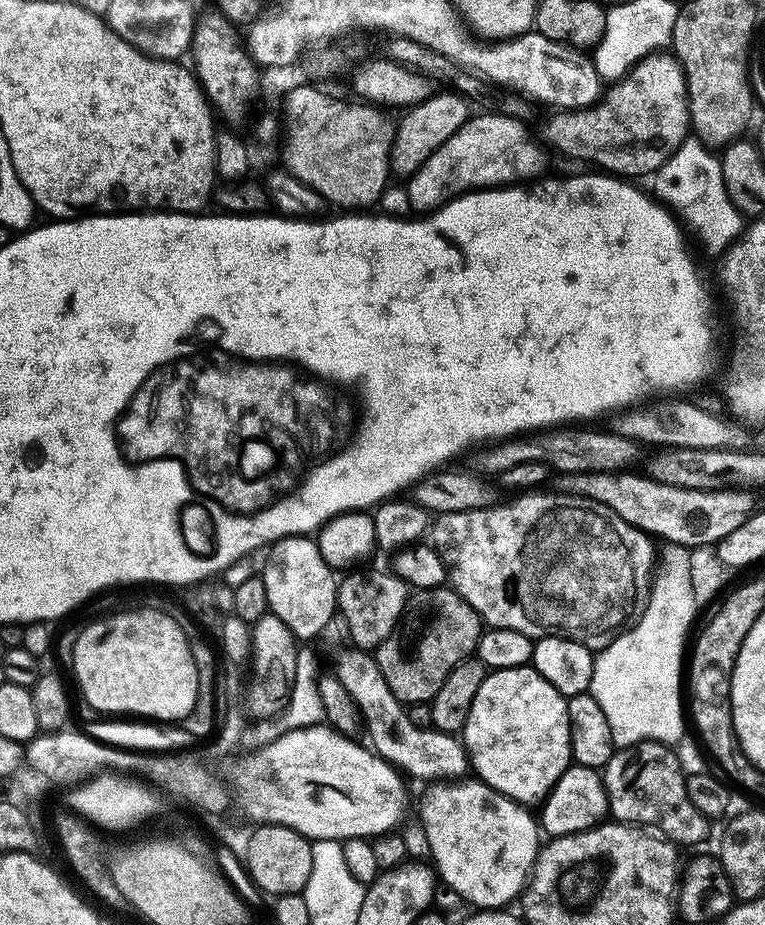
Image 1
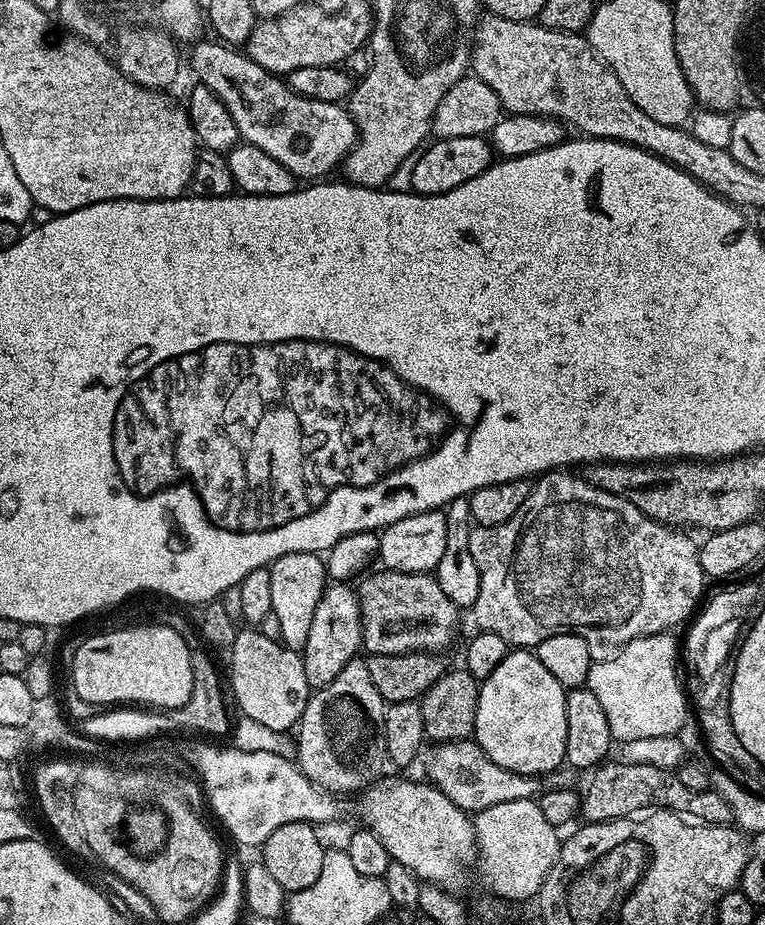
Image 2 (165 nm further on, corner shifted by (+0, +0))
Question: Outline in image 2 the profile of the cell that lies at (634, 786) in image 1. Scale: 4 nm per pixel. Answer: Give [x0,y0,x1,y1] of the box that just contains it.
[579,762,734,824]

